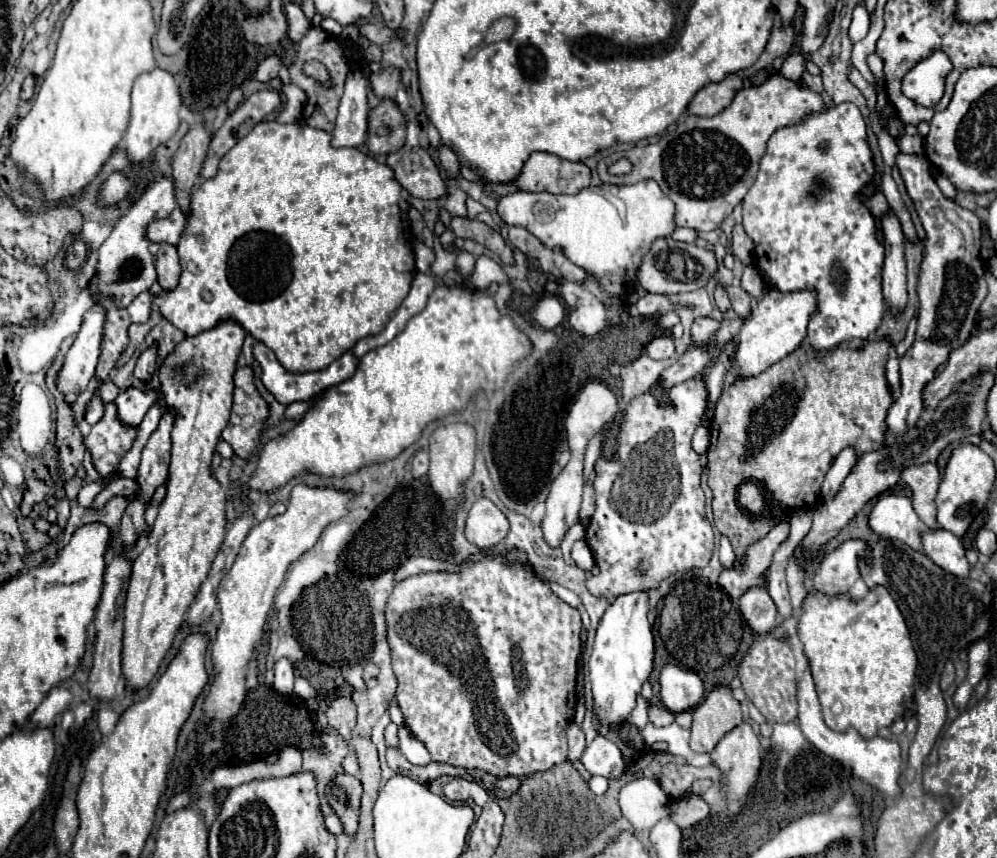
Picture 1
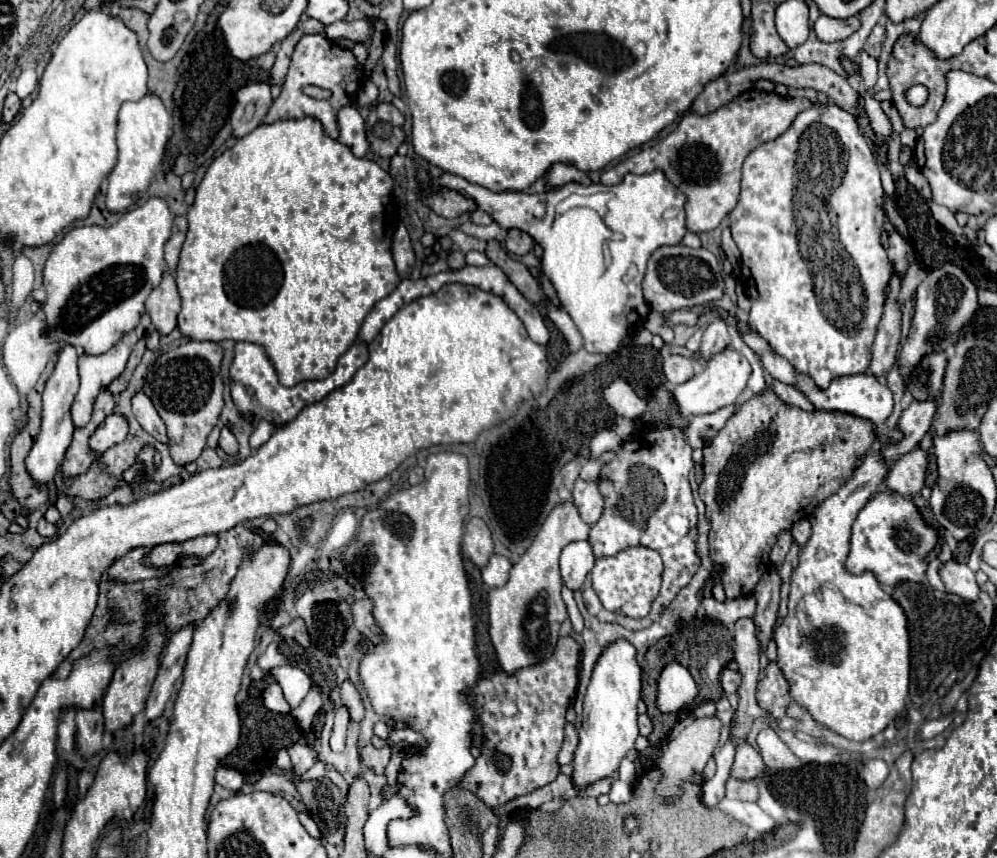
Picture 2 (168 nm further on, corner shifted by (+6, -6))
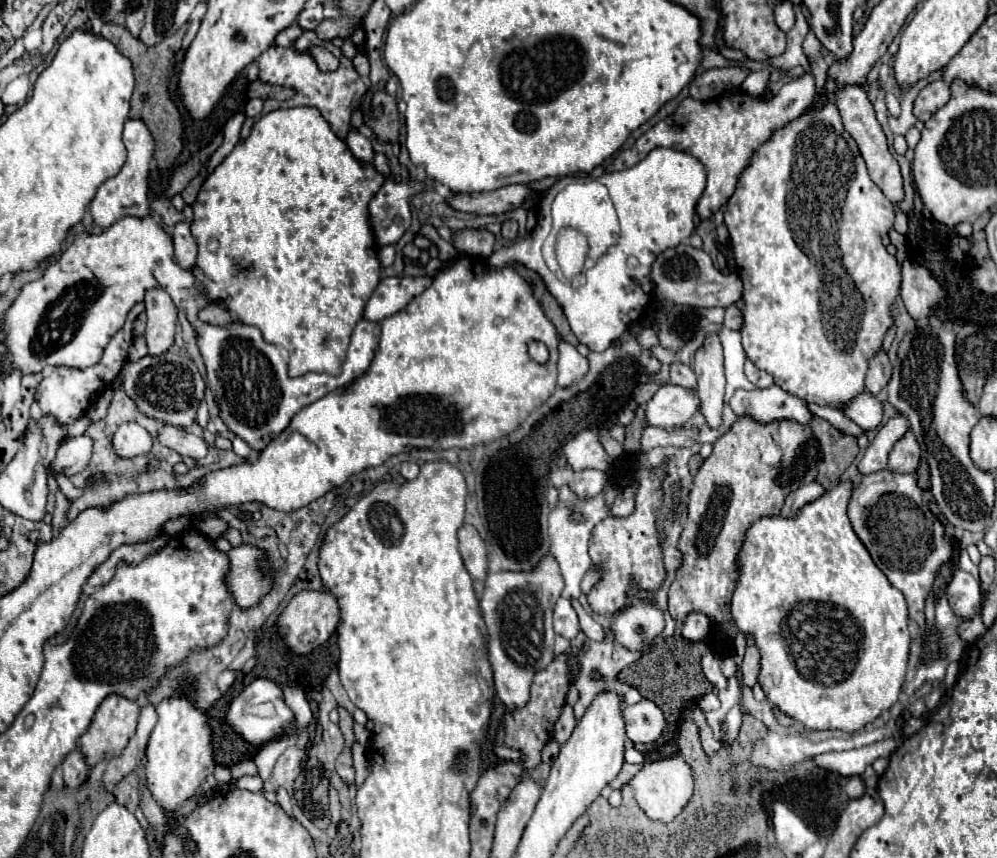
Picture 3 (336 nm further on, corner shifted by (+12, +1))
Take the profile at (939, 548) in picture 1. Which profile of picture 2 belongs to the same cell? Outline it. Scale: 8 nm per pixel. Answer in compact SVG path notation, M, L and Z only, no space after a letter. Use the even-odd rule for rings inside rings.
M947 560L939 566L939 576L947 588L947 592L953 592L965 600L977 600L979 586L975 582L975 574L967 564L959 564L957 560Z

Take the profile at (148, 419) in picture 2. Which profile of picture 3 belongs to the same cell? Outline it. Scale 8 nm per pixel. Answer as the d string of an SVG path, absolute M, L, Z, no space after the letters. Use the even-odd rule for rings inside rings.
M165 425L159 433L159 441L173 451L177 451L183 457L193 457L193 459L203 459L207 455L207 443L201 437L195 437L179 427Z

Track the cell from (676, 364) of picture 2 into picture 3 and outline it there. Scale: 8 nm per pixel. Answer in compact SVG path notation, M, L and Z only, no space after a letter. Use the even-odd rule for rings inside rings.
M673 363L671 365L671 383L693 391L697 385L697 379L695 379L695 373L691 367L687 367L683 363Z

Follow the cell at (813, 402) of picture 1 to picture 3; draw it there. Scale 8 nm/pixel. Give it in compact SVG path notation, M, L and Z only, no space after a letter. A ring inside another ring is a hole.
M739 417L737 423L717 439L713 453L703 461L699 473L693 479L687 519L683 521L683 533L677 543L683 561L675 573L675 581L669 587L669 615L683 623L689 613L703 613L711 623L711 649L719 655L729 655L733 649L733 639L737 637L737 627L729 615L729 603L731 585L735 585L735 553L739 553L739 541L743 541L743 529L747 529L755 517L781 511L785 497L801 485L819 481L825 489L833 487L845 469L853 463L857 453L859 447L855 437L837 431L819 417L815 417L811 425L795 425L795 421L779 421L779 425L755 425L751 417Z

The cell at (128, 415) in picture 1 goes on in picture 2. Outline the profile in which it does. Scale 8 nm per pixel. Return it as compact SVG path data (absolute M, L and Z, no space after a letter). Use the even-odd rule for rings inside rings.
M113 412L105 418L105 422L97 428L97 432L91 436L89 446L97 452L97 456L101 456L107 448L123 442L129 434L129 422L123 414Z

